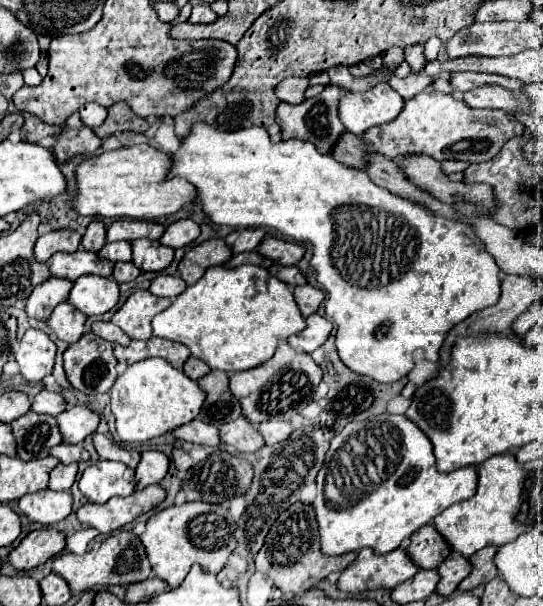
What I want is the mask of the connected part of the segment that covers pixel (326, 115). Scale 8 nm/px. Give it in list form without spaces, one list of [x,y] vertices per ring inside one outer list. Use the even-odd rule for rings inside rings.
[[[326,86],[324,92],[316,98],[308,98],[304,100],[302,104],[298,106],[292,106],[292,104],[286,104],[282,102],[278,106],[278,112],[276,112],[276,122],[280,124],[282,128],[282,140],[290,140],[290,138],[296,138],[296,140],[308,140],[312,142],[322,154],[332,154],[332,146],[338,142],[340,134],[344,134],[344,126],[336,114],[336,108],[338,108],[338,100],[340,96],[344,94],[346,90],[340,88],[340,86]]]

